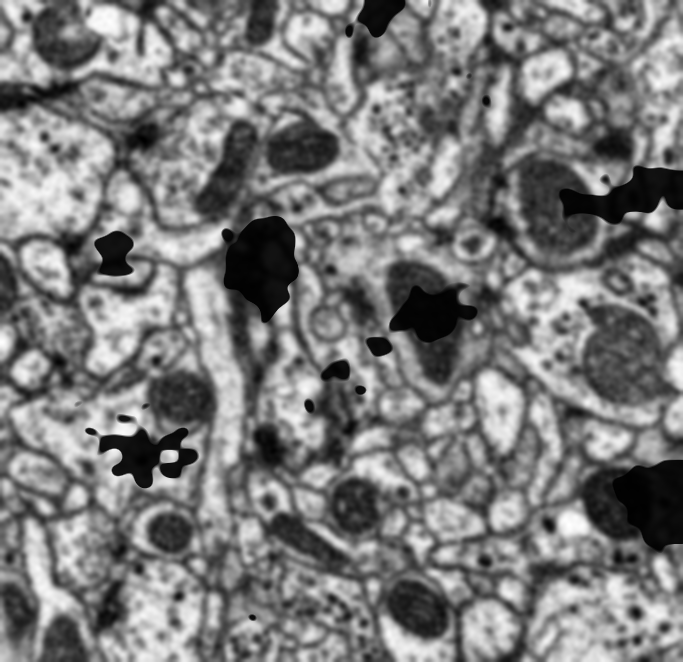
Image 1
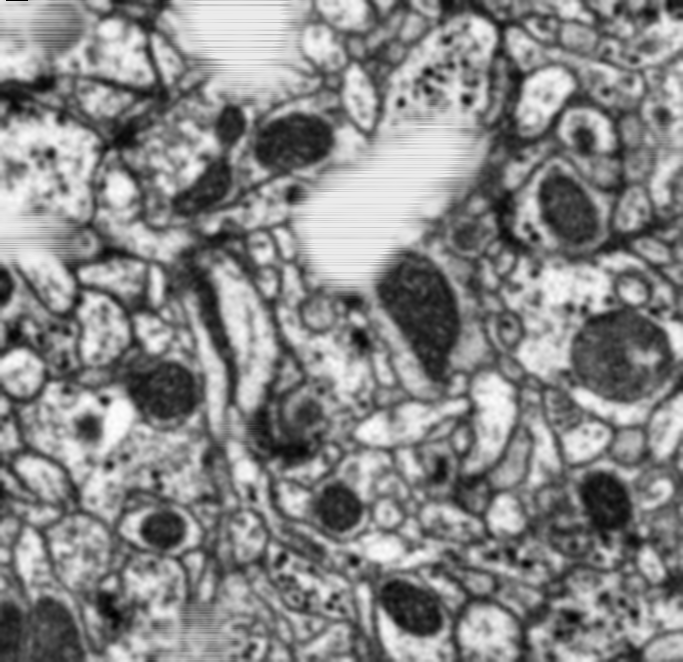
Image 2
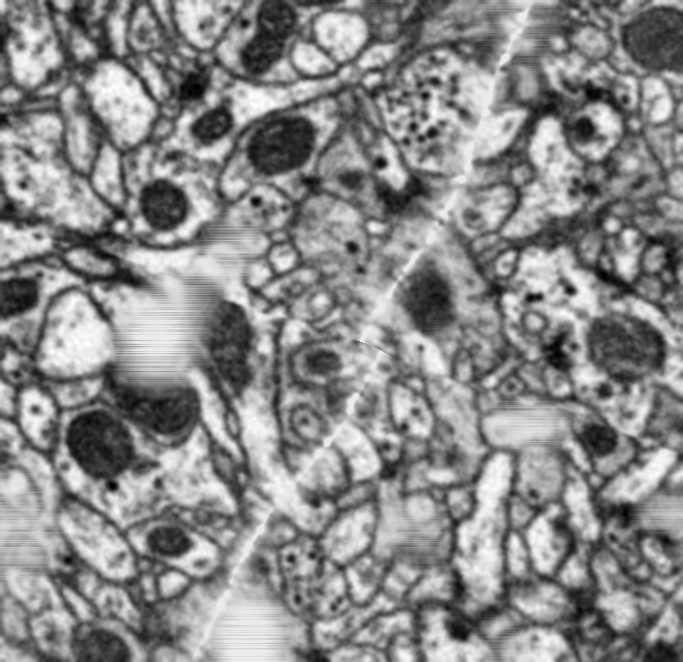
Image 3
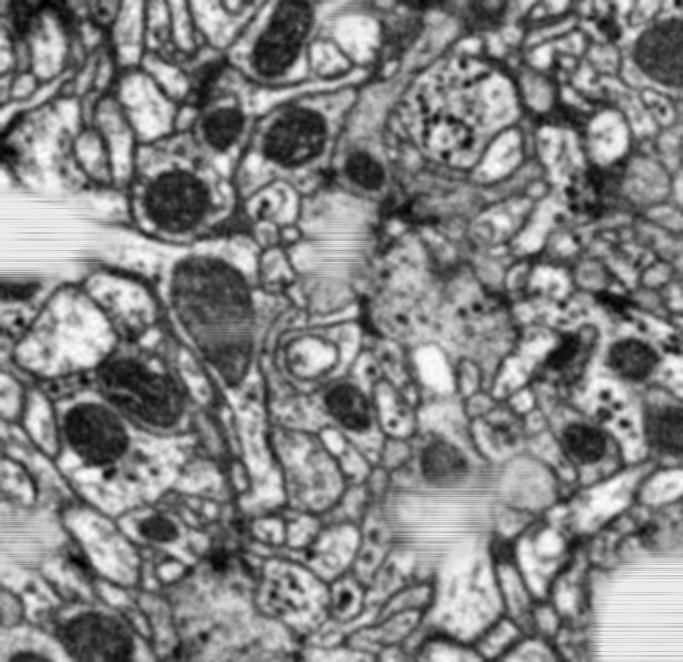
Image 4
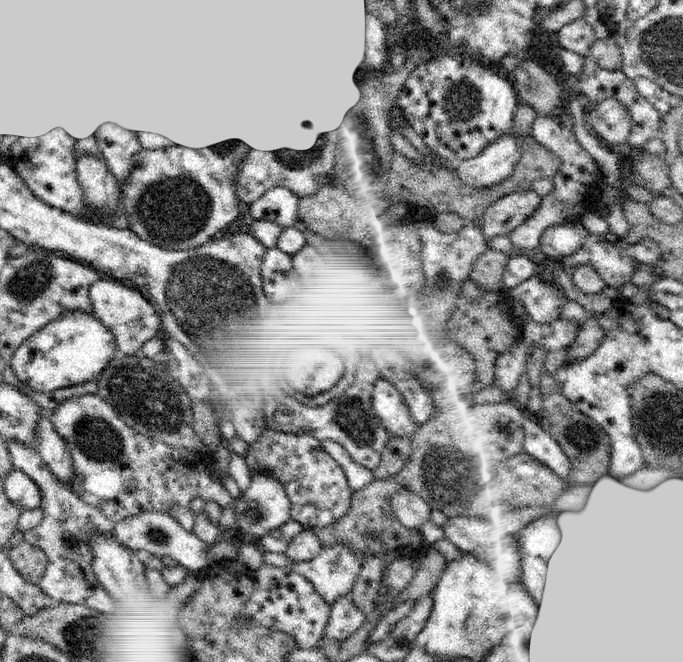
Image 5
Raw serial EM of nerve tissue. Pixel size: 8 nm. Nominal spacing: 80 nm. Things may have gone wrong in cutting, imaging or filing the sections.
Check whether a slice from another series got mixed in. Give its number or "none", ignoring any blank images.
none

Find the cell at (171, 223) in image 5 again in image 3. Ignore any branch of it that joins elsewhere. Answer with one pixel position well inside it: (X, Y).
(172, 192)

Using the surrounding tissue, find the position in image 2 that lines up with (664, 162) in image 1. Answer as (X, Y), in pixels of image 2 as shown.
(675, 169)

